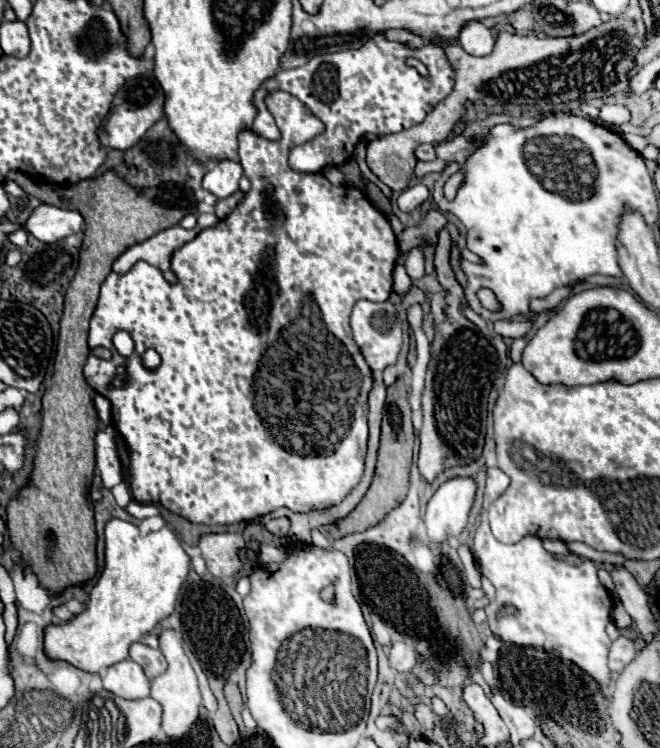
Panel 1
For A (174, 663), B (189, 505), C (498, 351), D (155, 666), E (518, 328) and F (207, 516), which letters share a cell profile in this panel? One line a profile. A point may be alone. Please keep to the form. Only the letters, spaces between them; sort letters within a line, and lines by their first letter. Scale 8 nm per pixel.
A
B F
C
D
E

